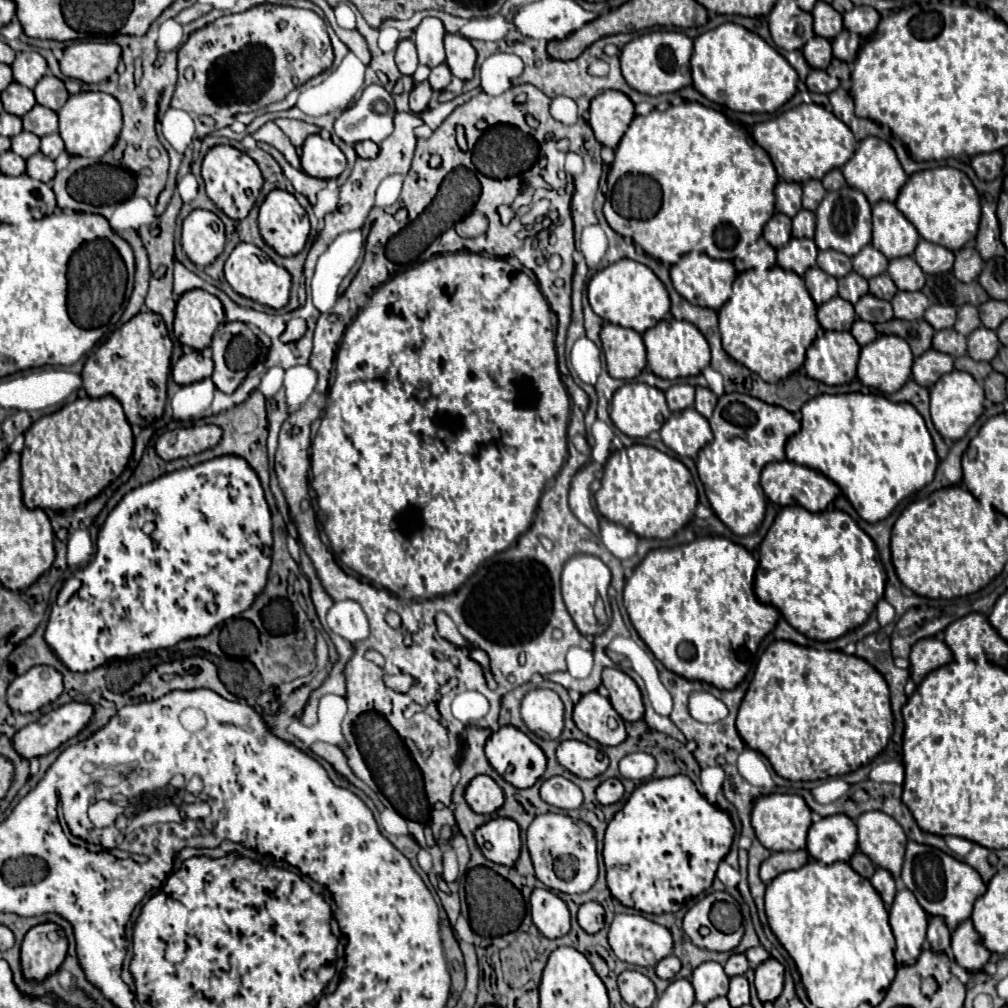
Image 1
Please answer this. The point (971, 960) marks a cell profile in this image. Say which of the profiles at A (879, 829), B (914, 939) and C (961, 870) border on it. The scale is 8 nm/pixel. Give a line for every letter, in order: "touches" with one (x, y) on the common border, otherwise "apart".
A: apart
B: apart
C: touches (959, 923)

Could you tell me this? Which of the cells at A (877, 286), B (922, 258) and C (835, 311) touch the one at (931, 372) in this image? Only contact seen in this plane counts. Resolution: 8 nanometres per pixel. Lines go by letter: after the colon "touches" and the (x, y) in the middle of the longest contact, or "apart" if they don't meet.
A: apart
B: apart
C: apart

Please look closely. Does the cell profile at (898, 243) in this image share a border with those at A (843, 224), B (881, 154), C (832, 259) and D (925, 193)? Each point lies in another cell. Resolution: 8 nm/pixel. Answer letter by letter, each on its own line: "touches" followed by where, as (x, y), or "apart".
A: touches (871, 223)
B: touches (883, 200)
C: apart
D: touches (907, 219)

